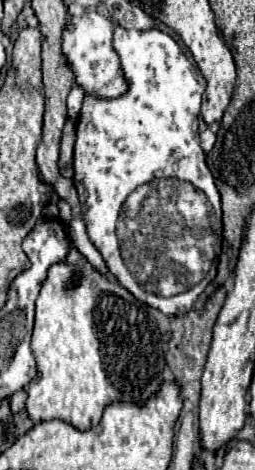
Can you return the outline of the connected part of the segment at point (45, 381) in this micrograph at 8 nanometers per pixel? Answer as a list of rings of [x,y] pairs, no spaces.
[[[71,244],[65,260],[55,262],[37,298],[35,330],[31,350],[37,360],[37,378],[27,384],[27,414],[33,422],[63,420],[77,430],[89,430],[99,424],[103,408],[115,400],[145,402],[163,382],[165,356],[161,348],[161,334],[155,322],[155,310],[141,304],[115,278],[97,272],[87,258]]]

